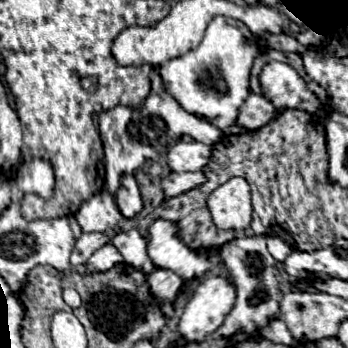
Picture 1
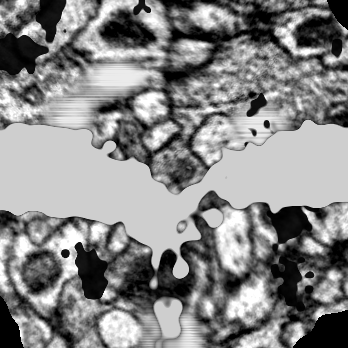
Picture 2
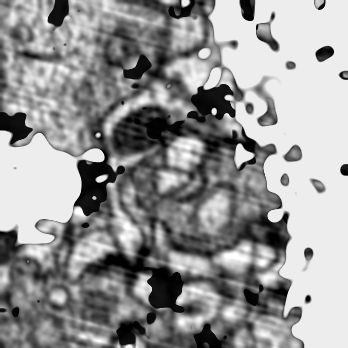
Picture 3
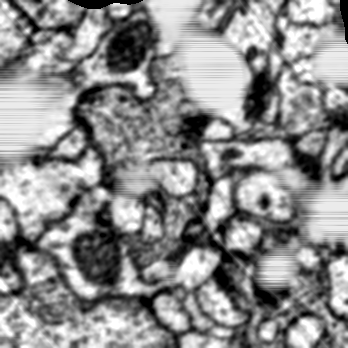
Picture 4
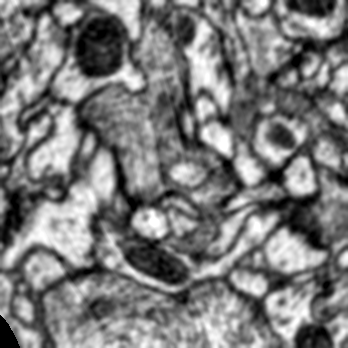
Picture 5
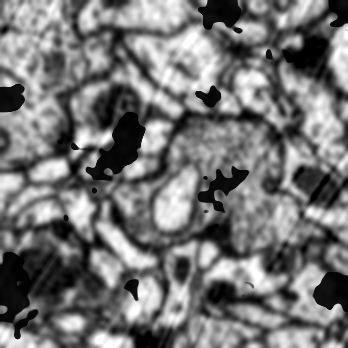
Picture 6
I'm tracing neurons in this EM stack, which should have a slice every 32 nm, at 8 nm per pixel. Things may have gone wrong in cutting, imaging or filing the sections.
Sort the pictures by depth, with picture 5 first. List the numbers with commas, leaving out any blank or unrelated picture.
5, 3, 4, 6, 1, 2

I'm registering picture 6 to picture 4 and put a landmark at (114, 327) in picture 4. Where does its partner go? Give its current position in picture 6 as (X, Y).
(42, 123)

